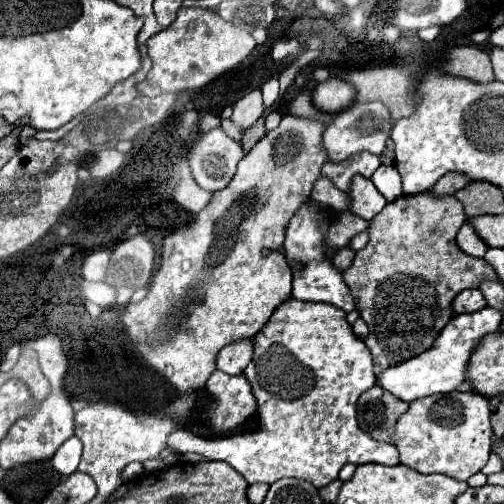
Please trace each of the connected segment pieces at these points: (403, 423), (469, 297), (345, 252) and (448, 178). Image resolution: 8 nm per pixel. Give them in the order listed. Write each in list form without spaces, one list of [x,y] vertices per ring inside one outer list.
[[[452,391],[412,401],[408,411],[396,421],[392,443],[400,453],[402,465],[416,469],[418,473],[442,473],[466,481],[488,463],[492,435],[488,397],[474,391]]]
[[[466,289],[454,299],[454,313],[474,313],[486,307],[486,299],[480,289]]]
[[[344,247],[344,249],[338,249],[336,251],[336,255],[332,257],[332,263],[334,263],[336,269],[344,271],[352,263],[352,259],[354,259],[354,251],[350,247]]]
[[[448,173],[448,175],[444,175],[436,185],[434,185],[434,193],[436,195],[452,195],[452,193],[456,193],[458,189],[462,189],[464,185],[468,185],[468,183],[472,183],[472,181],[468,181],[464,175],[460,175],[460,173]]]

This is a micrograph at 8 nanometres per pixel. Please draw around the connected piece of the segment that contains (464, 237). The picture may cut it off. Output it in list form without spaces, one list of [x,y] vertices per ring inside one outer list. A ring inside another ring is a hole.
[[[468,221],[458,231],[456,241],[458,241],[458,247],[472,257],[484,257],[484,253],[488,251],[488,245],[482,241],[482,237],[476,233],[476,229]]]

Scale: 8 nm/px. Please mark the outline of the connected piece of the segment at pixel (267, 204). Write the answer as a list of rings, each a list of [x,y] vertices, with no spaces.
[[[286,115],[282,119],[282,123],[278,125],[278,129],[274,131],[268,131],[268,135],[264,139],[260,139],[246,155],[244,159],[238,163],[238,169],[236,169],[236,175],[232,177],[232,181],[228,183],[228,187],[216,191],[210,199],[210,203],[194,217],[192,223],[188,223],[186,227],[178,229],[176,233],[168,235],[164,239],[164,249],[162,249],[162,261],[160,261],[160,269],[154,273],[152,277],[152,283],[150,283],[150,289],[146,293],[146,297],[138,303],[130,303],[122,309],[122,315],[120,315],[120,321],[126,329],[126,335],[130,337],[132,341],[132,347],[134,351],[142,357],[142,361],[152,367],[156,373],[160,373],[164,379],[168,379],[178,393],[188,393],[188,391],[198,391],[198,389],[204,389],[208,377],[216,371],[216,357],[220,353],[222,347],[234,343],[234,341],[240,341],[240,339],[248,339],[248,337],[254,337],[264,325],[266,321],[270,319],[270,315],[274,313],[274,309],[290,295],[292,291],[292,269],[288,267],[288,261],[282,253],[282,241],[284,241],[284,233],[286,233],[286,225],[288,221],[292,219],[292,215],[298,211],[298,207],[310,197],[310,191],[312,191],[312,185],[314,181],[320,177],[320,169],[322,165],[328,161],[328,155],[322,147],[322,133],[324,133],[326,125],[320,123],[320,121],[312,121],[312,119],[298,119],[298,117],[292,117],[292,115]]]

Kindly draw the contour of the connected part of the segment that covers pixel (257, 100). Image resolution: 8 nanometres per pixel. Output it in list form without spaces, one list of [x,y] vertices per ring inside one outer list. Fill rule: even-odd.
[[[250,91],[248,95],[244,95],[242,99],[238,99],[232,107],[232,123],[236,123],[240,129],[248,129],[252,127],[260,117],[264,115],[264,107],[262,107],[262,93]]]

